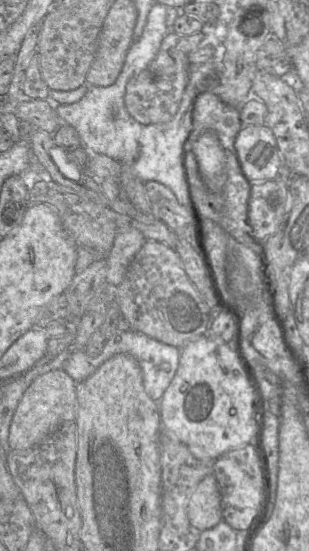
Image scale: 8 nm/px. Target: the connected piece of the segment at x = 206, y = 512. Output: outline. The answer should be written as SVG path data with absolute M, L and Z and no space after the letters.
M213 474L204 477L190 496L187 516L193 530L202 532L222 521L221 494Z

